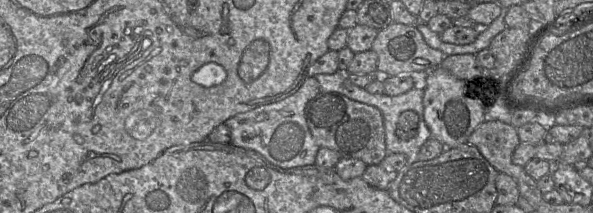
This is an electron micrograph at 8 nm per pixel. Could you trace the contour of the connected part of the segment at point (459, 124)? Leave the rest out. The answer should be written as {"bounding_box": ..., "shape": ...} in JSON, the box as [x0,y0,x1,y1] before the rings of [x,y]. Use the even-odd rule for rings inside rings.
{"bounding_box":[416,67,486,148],"shape":[[[441,67],[429,71],[423,82],[416,87],[423,88],[423,118],[433,137],[445,148],[468,144],[468,139],[474,130],[485,121],[486,102],[482,97],[474,98],[467,85],[468,80],[460,80]]]}

